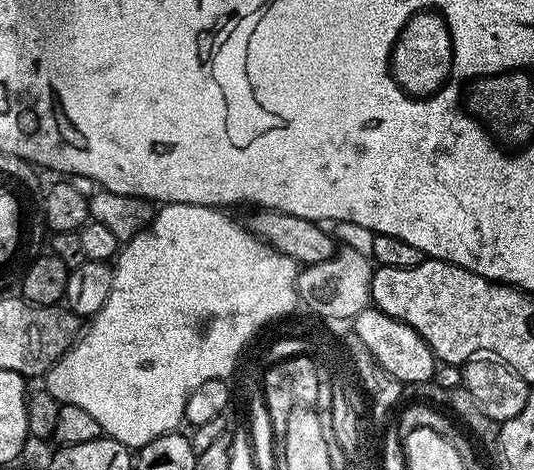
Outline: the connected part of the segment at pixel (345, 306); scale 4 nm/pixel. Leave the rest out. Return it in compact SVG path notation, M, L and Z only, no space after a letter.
M342 248L328 260L311 266L303 265L298 271L298 296L303 307L307 306L323 320L345 318L353 320L362 310L371 305L370 285L375 267L365 254L352 248Z

